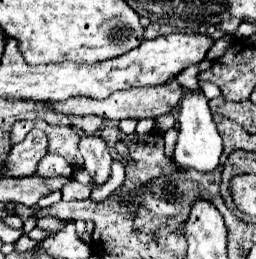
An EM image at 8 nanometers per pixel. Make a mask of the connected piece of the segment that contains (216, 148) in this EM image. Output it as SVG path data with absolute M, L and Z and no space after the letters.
M188 92L188 96L184 96L182 104L180 104L180 136L176 142L176 150L174 150L174 162L182 168L194 168L198 172L214 172L220 164L220 156L222 156L222 138L216 130L216 122L212 118L208 100L204 94L192 94Z

